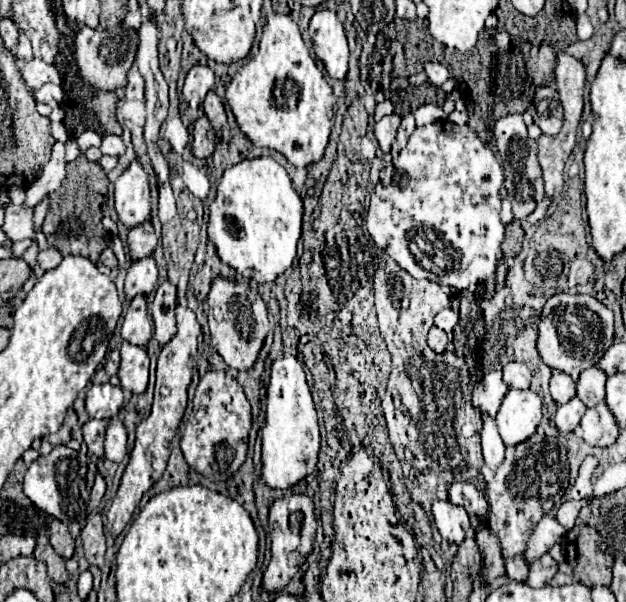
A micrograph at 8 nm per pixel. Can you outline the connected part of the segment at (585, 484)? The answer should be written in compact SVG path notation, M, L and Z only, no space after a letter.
M588 456L582 462L580 472L578 472L578 478L576 478L576 482L574 482L572 490L570 490L570 498L580 500L584 496L592 496L592 482L590 480L592 480L592 472L594 472L596 466L598 466L598 460L594 456Z

